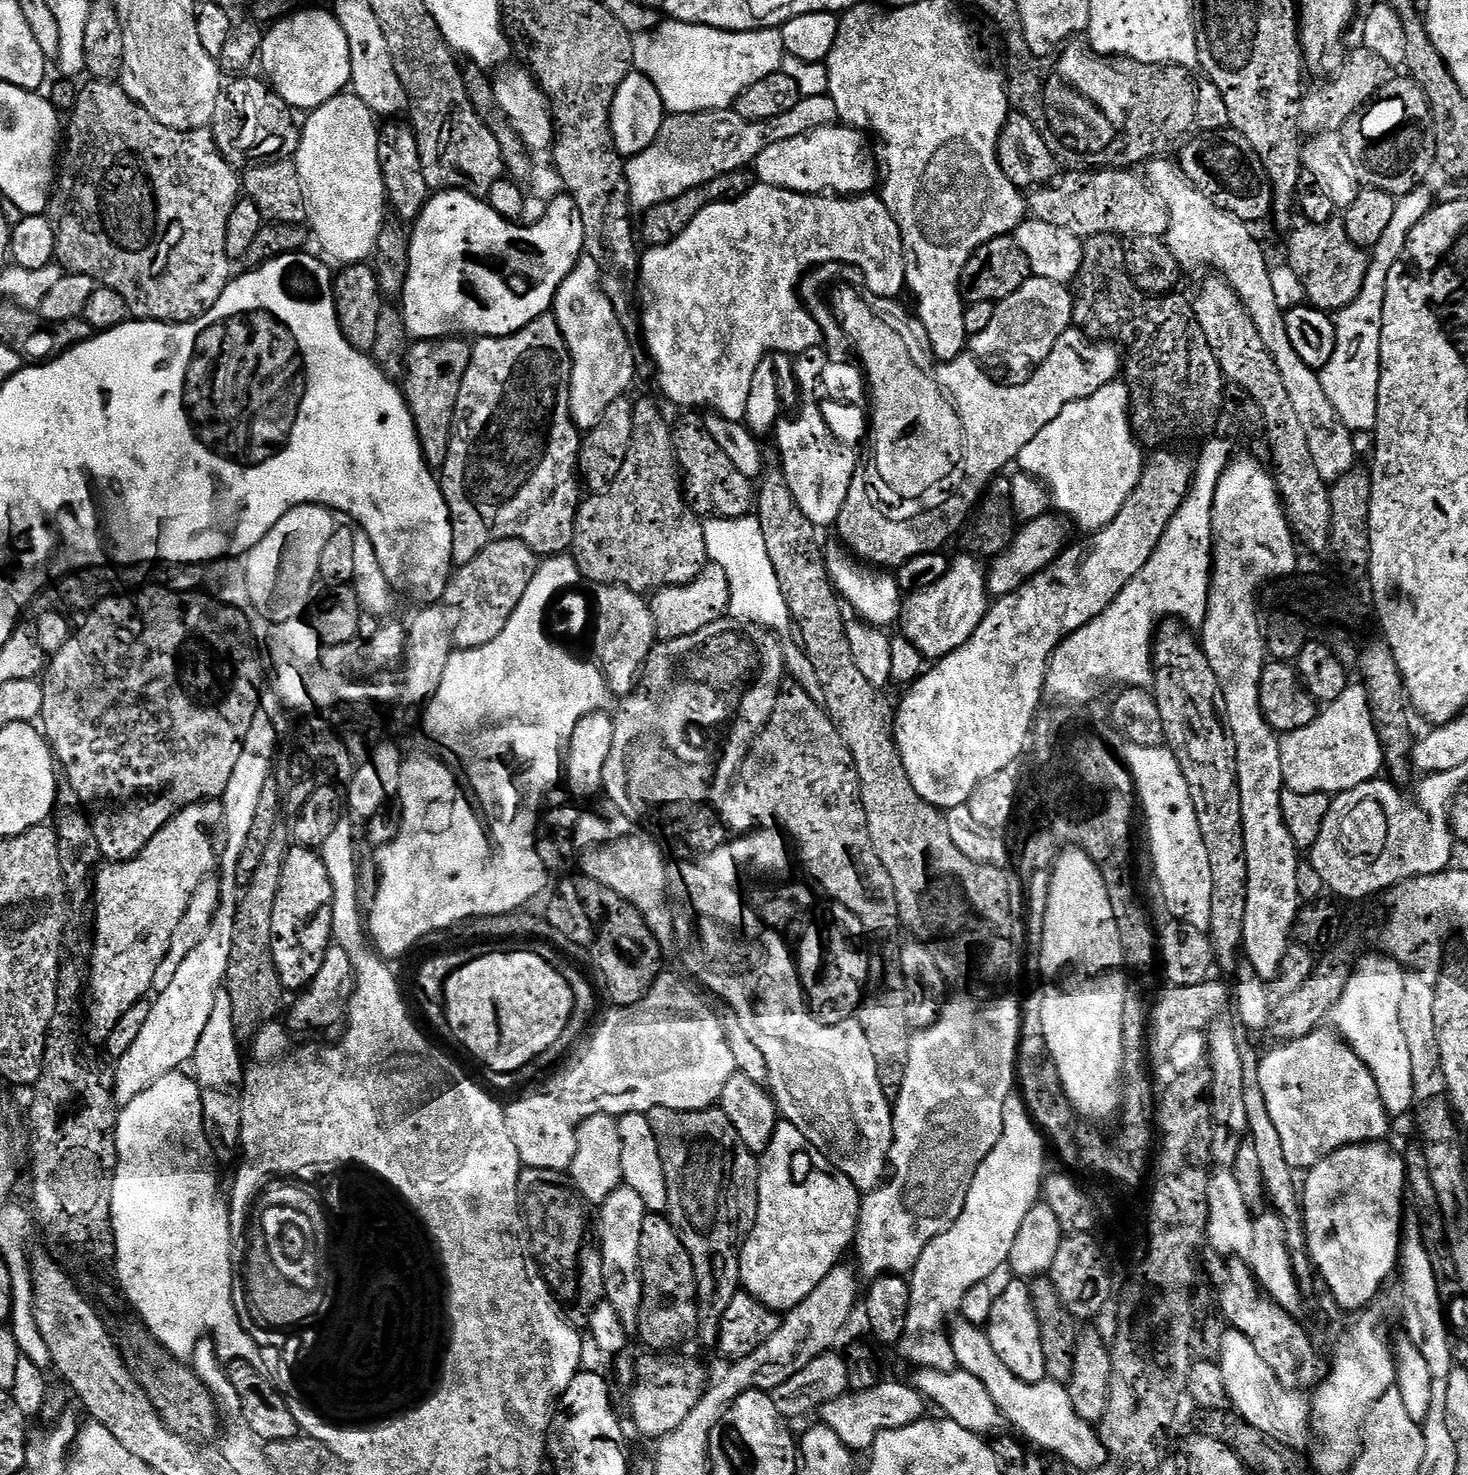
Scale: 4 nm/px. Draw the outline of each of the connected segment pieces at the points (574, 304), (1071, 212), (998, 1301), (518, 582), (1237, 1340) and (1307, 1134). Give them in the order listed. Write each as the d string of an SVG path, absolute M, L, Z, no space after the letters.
M585 254L576 263L574 270L570 270L570 274L556 292L554 315L561 328L571 360L568 410L572 423L581 430L594 428L604 419L604 411L608 409L610 402L614 402L629 391L627 388L631 386L632 379L636 376L636 356L632 353L633 341L629 340L627 334L622 330L618 322L618 314L614 314L614 306L610 298L606 298L604 288L600 285L598 262L594 262L594 258Z
M1079 170L1080 172L1068 172L1063 174L1057 174L1048 181L1047 184L1041 184L1027 193L1027 211L1031 213L1035 219L1042 222L1050 222L1050 226L1062 226L1062 230L1070 230L1074 235L1081 238L1087 238L1087 236L1104 236L1104 238L1119 237L1140 237L1140 236L1153 236L1163 237L1168 231L1168 210L1164 207L1161 200L1157 200L1156 193L1148 187L1147 183L1139 175L1135 176L1135 171L1132 170Z
M1013 1279L1012 1283L993 1299L986 1331L998 1358L1018 1378L1037 1384L1047 1377L1041 1330L1032 1308L1031 1289L1023 1279Z
M499 540L486 546L469 564L461 564L452 573L448 588L444 591L443 603L454 612L454 644L457 649L477 648L502 634L506 622L514 614L518 602L522 602L522 594L526 594L526 586L530 586L538 567L538 557L521 540Z
M1235 1329L1224 1332L1221 1353L1216 1363L1222 1370L1229 1403L1237 1415L1288 1448L1302 1452L1309 1447L1312 1433L1311 1399L1301 1391L1290 1391L1283 1386L1242 1332Z
M1317 1030L1297 1040L1277 1043L1276 1048L1266 1051L1260 1057L1258 1082L1262 1097L1266 1100L1266 1109L1270 1119L1278 1130L1279 1141L1285 1160L1293 1170L1307 1170L1316 1165L1322 1158L1334 1154L1334 1150L1345 1148L1351 1144L1367 1144L1380 1142L1388 1132L1390 1117L1380 1097L1374 1076L1354 1054L1351 1045L1335 1031Z

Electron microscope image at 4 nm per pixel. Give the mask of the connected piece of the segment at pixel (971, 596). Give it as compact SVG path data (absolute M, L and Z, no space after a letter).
M975 555L973 556L960 556L957 560L953 559L949 563L944 577L934 582L933 585L919 588L916 591L909 591L903 597L898 619L899 635L909 640L925 661L935 662L961 648L972 637L974 630L978 630L978 626L984 620L984 615L988 613L990 593L986 568L985 565L979 564L981 561Z

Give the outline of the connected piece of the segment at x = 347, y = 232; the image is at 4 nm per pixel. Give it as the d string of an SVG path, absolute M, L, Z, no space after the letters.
M341 94L309 111L306 118L304 129L301 127L298 132L300 145L294 163L308 200L308 220L314 240L324 247L325 257L333 256L341 260L341 265L367 261L386 221L386 185L379 166L377 117L362 98Z

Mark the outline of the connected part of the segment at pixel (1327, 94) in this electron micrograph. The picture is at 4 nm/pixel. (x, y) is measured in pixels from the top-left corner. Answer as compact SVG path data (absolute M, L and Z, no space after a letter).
M1357 47L1357 52L1349 51L1347 53L1344 65L1340 71L1331 78L1320 82L1320 85L1312 93L1305 95L1300 101L1300 118L1298 127L1301 133L1309 137L1326 136L1329 133L1339 133L1343 123L1351 115L1359 113L1382 90L1374 82L1388 82L1386 70L1394 70L1386 61L1383 61L1378 54L1374 54L1366 47Z

